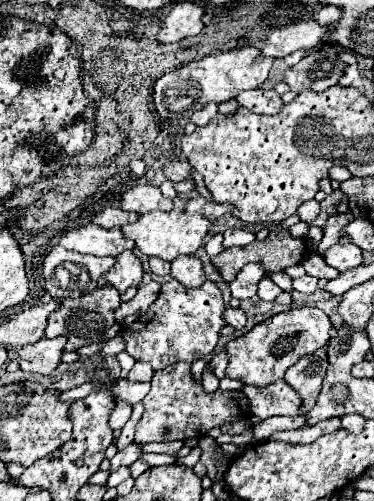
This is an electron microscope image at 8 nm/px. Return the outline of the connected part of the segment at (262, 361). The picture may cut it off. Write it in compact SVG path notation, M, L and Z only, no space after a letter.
M295 308L287 312L279 312L261 324L253 326L247 334L227 342L225 352L229 366L225 370L227 378L237 378L243 384L259 386L273 384L275 380L283 380L287 368L299 362L299 358L323 348L331 338L331 320L319 308Z

